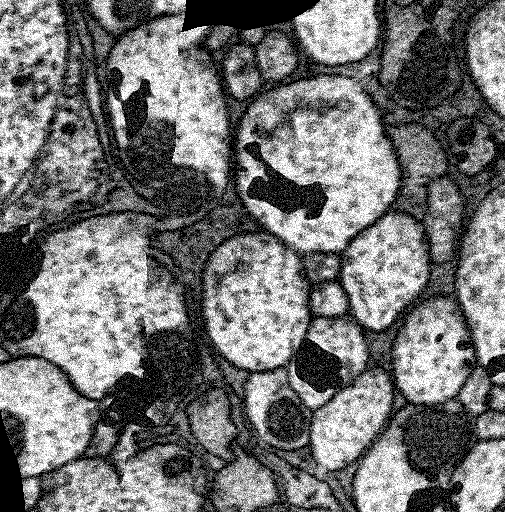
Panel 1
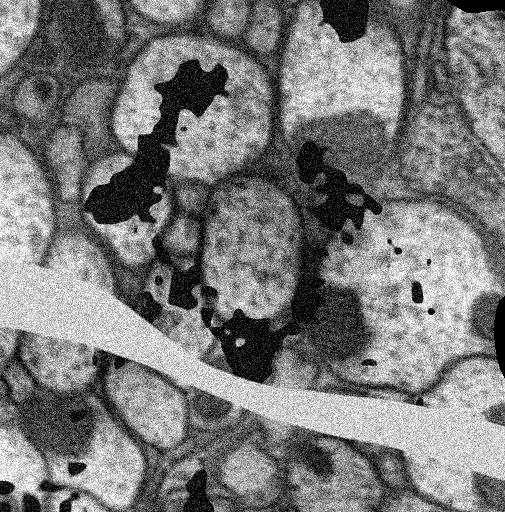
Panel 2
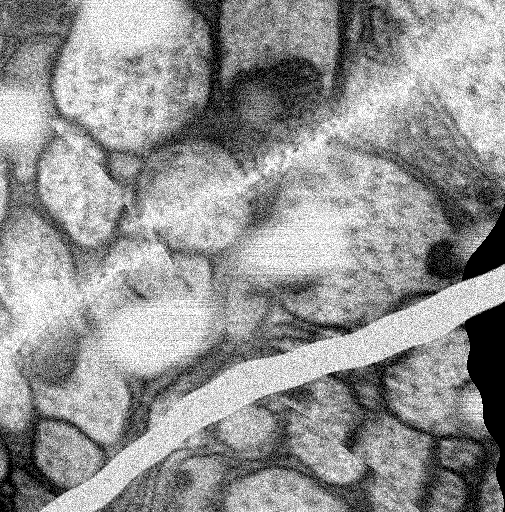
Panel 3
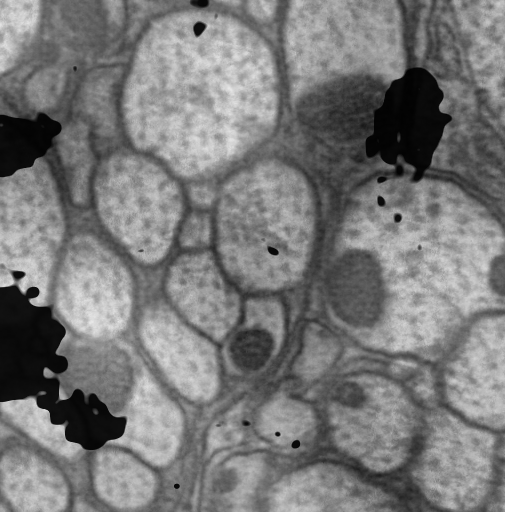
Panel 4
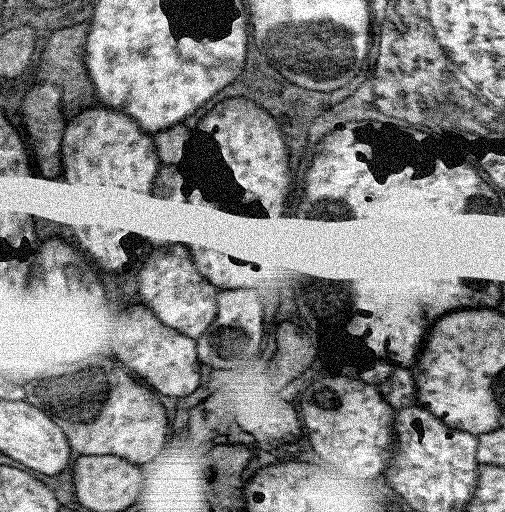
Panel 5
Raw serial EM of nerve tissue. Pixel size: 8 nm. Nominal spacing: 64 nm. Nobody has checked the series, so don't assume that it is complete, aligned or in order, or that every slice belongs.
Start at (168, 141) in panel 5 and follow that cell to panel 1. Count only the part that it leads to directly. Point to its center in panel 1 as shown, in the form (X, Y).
(318, 268)

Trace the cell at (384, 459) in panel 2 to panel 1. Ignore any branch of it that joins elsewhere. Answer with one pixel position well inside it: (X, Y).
(105, 436)

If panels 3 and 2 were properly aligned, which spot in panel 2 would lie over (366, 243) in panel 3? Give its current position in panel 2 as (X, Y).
(407, 302)

